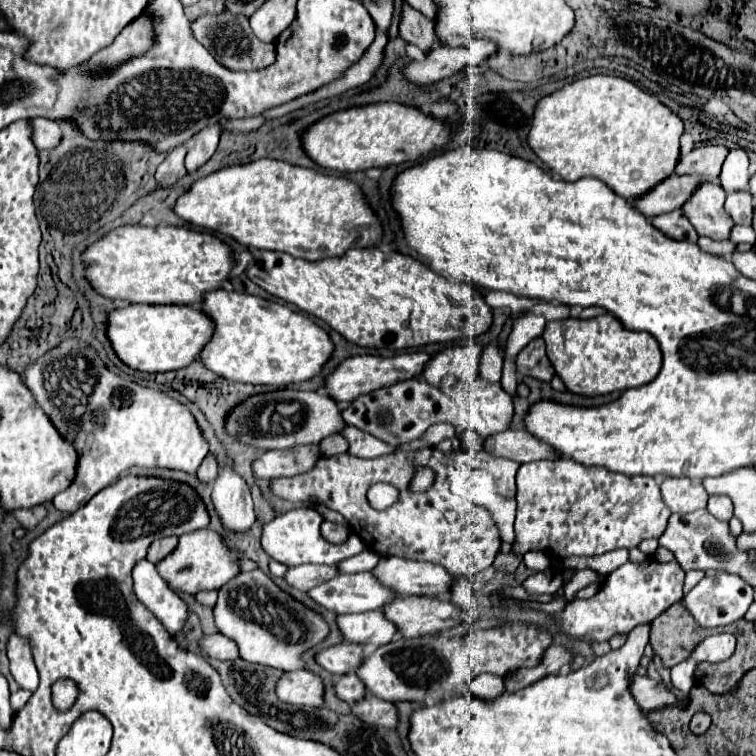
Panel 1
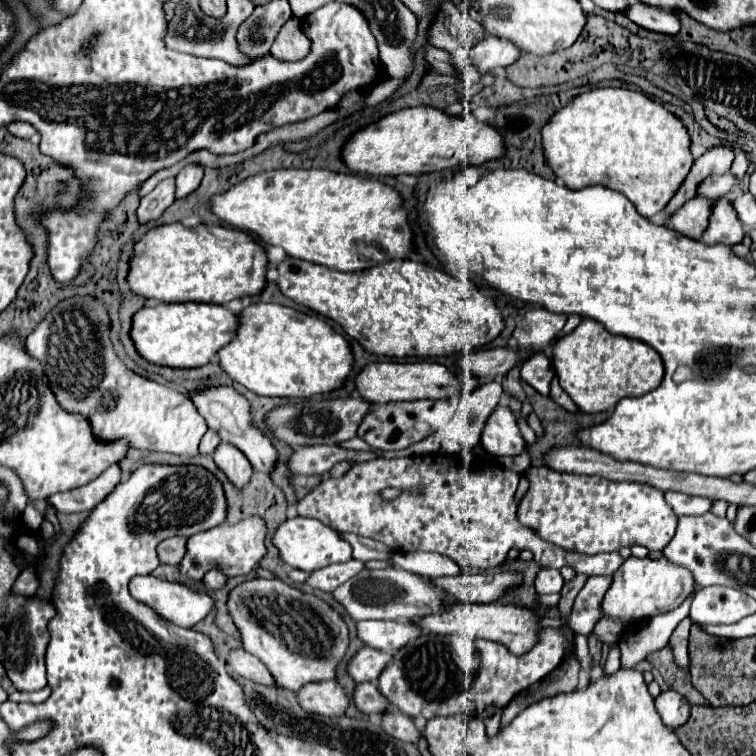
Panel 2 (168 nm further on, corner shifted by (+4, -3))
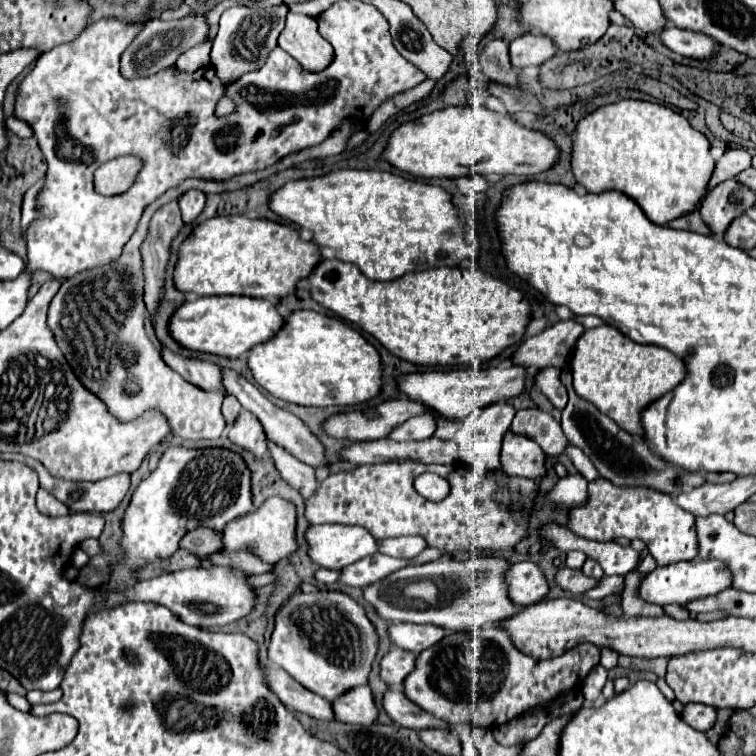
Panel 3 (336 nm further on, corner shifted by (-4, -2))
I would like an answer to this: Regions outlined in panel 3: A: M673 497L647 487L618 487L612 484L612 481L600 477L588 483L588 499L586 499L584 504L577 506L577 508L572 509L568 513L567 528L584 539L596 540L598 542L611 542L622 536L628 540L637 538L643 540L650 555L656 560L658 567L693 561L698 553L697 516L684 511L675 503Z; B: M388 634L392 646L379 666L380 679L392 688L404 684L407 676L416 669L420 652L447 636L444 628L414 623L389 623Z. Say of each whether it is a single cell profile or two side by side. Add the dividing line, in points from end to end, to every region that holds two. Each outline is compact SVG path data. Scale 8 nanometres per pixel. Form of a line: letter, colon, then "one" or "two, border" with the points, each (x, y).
A: one
B: two, border (392, 645), (395, 644), (405, 650), (412, 651), (416, 655)

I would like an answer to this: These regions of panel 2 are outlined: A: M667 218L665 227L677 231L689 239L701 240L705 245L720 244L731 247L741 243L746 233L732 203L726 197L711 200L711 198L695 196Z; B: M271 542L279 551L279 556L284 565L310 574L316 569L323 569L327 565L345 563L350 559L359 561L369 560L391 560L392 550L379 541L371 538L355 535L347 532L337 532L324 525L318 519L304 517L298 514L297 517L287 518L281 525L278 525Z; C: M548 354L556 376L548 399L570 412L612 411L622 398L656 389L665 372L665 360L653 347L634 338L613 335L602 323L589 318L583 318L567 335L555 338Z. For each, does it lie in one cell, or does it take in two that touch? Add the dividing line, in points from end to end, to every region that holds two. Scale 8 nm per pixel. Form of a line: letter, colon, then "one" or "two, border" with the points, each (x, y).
A: two, border (713, 200), (710, 205), (706, 228), (700, 236), (701, 239)
B: two, border (339, 532), (339, 535), (351, 546), (353, 557)
C: two, border (556, 377), (558, 384), (579, 410)

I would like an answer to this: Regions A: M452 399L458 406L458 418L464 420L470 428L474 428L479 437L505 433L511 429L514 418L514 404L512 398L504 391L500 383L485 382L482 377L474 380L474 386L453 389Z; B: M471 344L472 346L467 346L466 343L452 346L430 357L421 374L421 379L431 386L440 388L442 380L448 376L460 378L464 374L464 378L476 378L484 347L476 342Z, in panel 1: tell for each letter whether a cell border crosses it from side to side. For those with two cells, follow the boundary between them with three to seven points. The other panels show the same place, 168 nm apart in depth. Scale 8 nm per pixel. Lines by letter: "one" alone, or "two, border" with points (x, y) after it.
A: one
B: one

